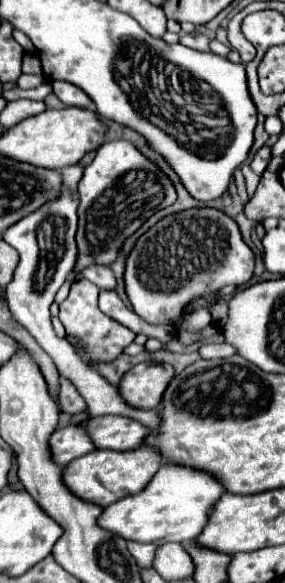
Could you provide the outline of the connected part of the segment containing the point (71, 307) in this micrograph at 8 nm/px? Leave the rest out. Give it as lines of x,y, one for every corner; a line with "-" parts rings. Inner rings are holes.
78,280
78,282
72,284
68,298
60,304
60,322
64,324
64,328
66,328
68,334
80,338
88,346
88,356
90,356
90,360
92,358
96,360
94,364
116,360
122,354
122,350
136,336
126,326
122,326
120,322
116,322
116,320
108,318
104,312
100,312
100,308
98,308
98,292
100,292
98,286
94,286
92,282

